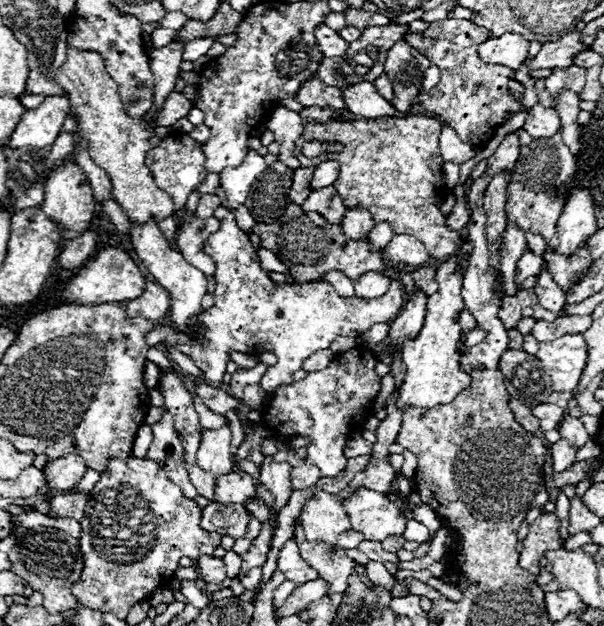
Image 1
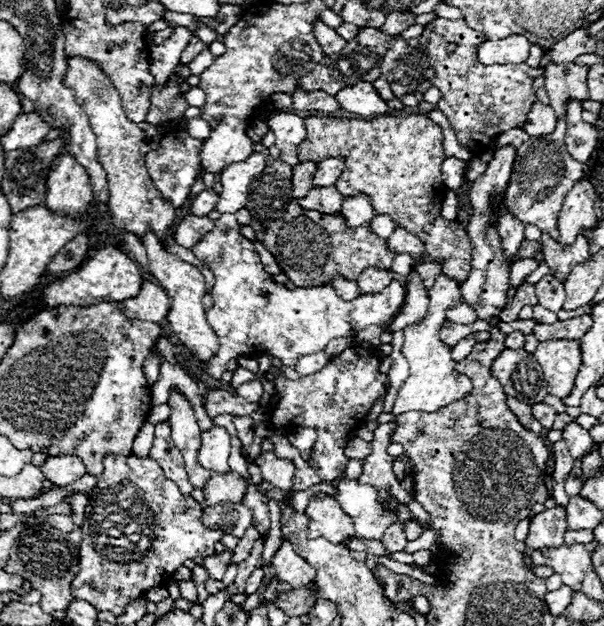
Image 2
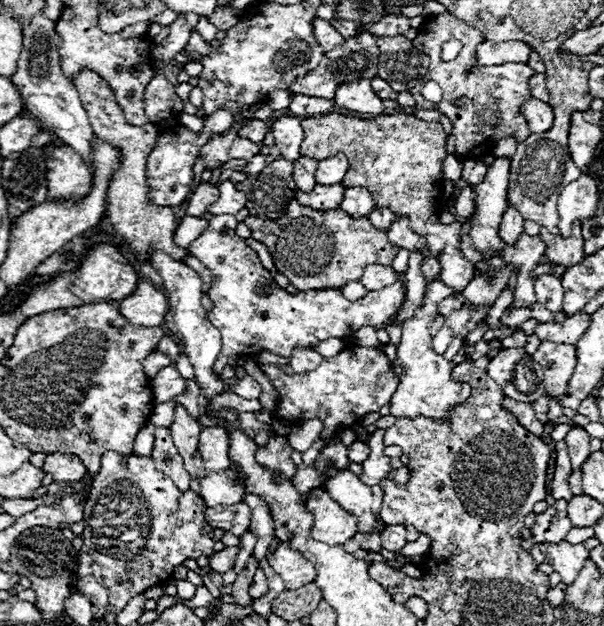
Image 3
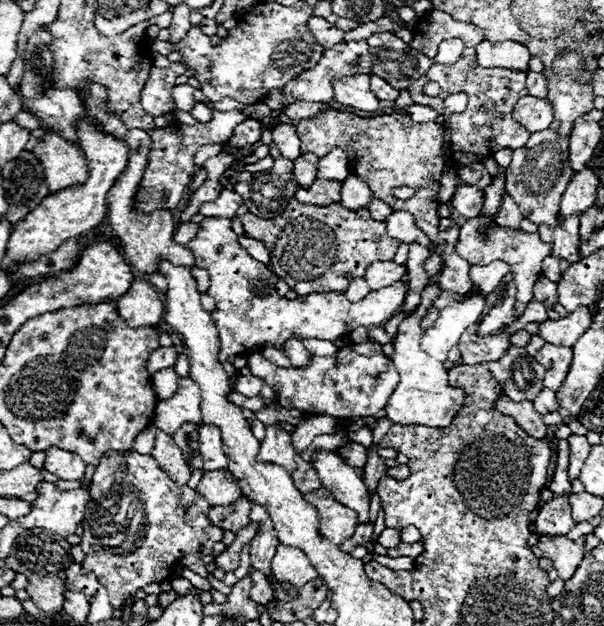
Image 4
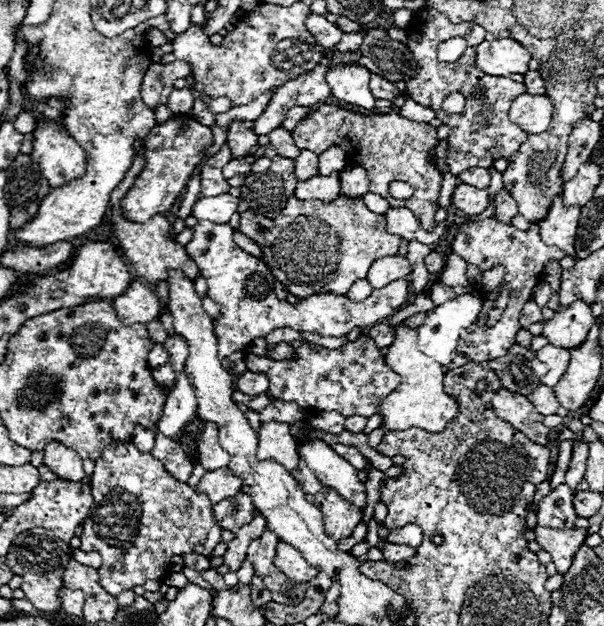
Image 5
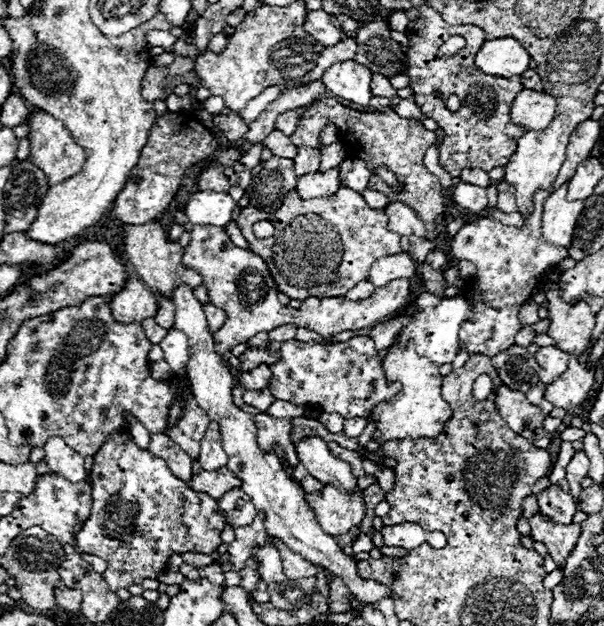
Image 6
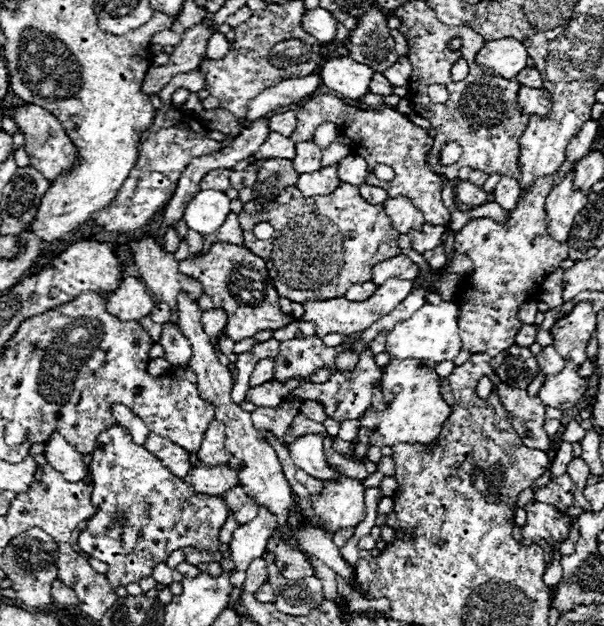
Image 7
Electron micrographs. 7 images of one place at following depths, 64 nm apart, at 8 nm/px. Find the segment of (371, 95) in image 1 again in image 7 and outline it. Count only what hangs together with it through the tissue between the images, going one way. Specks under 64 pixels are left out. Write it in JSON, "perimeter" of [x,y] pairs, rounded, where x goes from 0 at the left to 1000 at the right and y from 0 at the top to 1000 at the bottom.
{"perimeter":[[[579,89],[550,93],[533,102],[533,134],[563,157],[596,160],[606,153],[616,118],[613,105],[586,99]]]}

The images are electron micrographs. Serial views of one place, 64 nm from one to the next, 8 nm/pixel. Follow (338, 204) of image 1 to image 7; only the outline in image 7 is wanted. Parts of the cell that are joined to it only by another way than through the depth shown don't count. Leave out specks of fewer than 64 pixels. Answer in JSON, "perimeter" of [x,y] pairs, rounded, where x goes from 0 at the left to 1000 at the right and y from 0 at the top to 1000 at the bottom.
{"perimeter":[[[543,265],[526,272],[526,278],[497,278],[490,300],[500,307],[503,316],[520,316],[550,310],[560,294],[560,265]]]}

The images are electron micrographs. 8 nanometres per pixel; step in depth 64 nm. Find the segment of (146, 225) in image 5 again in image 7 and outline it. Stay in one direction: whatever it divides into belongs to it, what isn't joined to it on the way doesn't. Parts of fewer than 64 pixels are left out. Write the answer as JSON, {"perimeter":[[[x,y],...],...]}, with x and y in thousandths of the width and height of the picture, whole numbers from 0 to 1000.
{"perimeter":[[[238,377],[238,380],[222,383],[215,390],[215,399],[219,399],[222,422],[228,425],[235,450],[245,457],[245,463],[255,466],[262,482],[281,486],[281,492],[285,492],[285,518],[291,518],[291,508],[295,508],[295,502],[291,502],[291,473],[295,473],[295,466],[308,463],[321,479],[328,479],[328,473],[334,470],[334,454],[325,444],[315,444],[315,441],[308,441],[308,438],[301,438],[295,431],[295,415],[288,412],[288,403],[275,403],[265,393],[265,387],[258,383],[258,377]]]}

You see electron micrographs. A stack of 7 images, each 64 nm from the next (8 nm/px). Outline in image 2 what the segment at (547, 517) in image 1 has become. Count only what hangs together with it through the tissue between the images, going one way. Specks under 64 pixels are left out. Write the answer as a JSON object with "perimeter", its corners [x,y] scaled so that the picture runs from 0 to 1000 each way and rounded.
{"perimeter":[[[921,808],[914,815],[901,815],[877,827],[877,853],[871,859],[871,904],[877,911],[887,907],[881,898],[881,882],[897,875],[924,875],[934,869],[934,850],[940,847],[937,837],[937,815]]]}

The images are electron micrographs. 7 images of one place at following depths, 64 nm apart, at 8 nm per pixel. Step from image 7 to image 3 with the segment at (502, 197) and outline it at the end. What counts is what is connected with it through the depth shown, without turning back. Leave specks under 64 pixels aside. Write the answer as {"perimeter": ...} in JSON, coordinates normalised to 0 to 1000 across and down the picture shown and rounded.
{"perimeter":[[[841,326],[831,355],[828,355],[828,380],[834,383],[834,390],[848,393],[861,374],[868,374],[868,348]]]}

